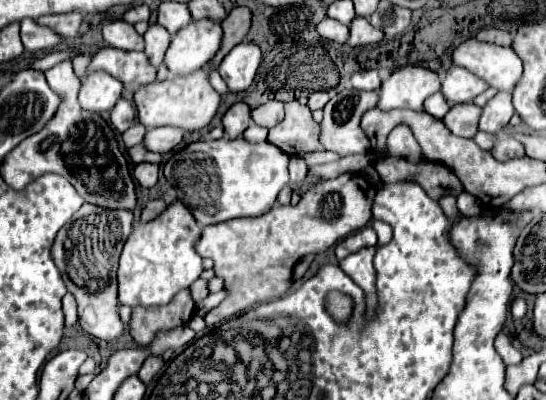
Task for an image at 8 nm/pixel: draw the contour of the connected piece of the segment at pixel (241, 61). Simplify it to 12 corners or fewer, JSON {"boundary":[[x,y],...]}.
{"boundary":[[240,42],[224,56],[218,72],[230,92],[252,84],[260,48]]}

